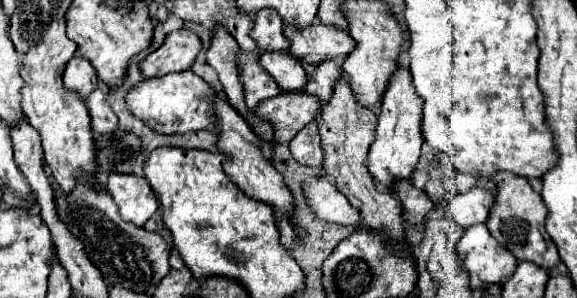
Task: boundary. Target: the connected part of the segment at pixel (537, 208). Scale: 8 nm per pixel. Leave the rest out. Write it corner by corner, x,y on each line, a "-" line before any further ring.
497,174
497,194
495,194
495,204
489,214
487,228
491,236
505,246
517,260
529,260
537,266
543,266
545,270
553,270
561,260
557,254
557,246
553,238
545,230
545,218
547,218
547,206
537,194
527,178
521,178
517,174

